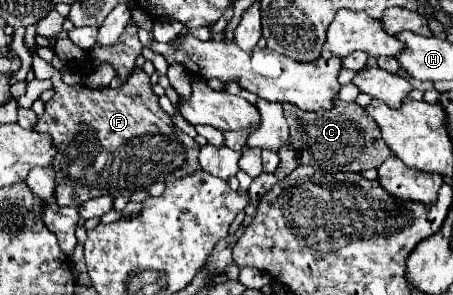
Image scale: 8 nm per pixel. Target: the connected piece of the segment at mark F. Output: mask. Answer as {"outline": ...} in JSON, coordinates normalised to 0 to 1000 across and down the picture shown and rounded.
{"outline":[[[298,234],[285,275],[258,308],[245,295],[196,302],[188,288],[143,288],[139,275],[117,281],[121,322],[99,349],[99,383],[82,397],[77,444],[104,451],[117,471],[121,539],[121,681],[126,695],[179,695],[192,675],[219,661],[294,661],[298,647],[320,647],[347,614],[386,614],[413,600],[444,573],[439,559],[439,485],[395,444],[377,397],[360,383],[347,349],[347,322],[333,308],[329,254],[316,234]]]}

